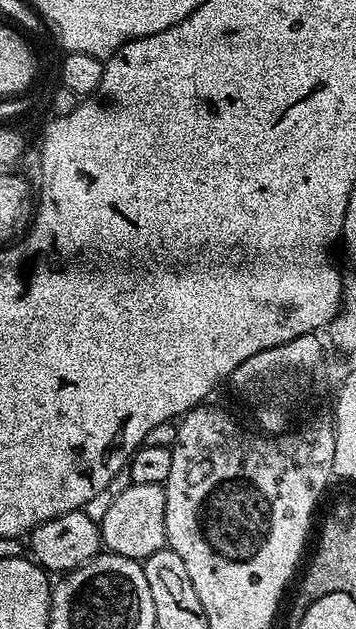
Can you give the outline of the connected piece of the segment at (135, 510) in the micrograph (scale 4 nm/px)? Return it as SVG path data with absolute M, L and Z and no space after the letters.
M131 482L106 507L102 519L100 515L100 530L102 546L109 554L123 555L129 559L144 561L152 557L162 547L166 546L166 526L164 525L164 505L166 504L166 488L163 484L136 484Z

